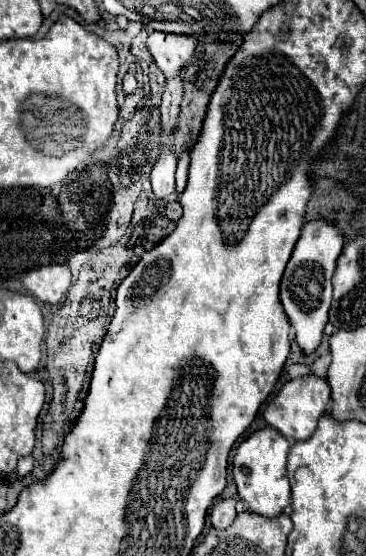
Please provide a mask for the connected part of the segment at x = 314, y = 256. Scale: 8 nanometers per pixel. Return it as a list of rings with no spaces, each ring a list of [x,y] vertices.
[[[323,219],[309,221],[301,231],[301,237],[297,239],[293,255],[283,273],[279,299],[291,327],[295,329],[295,341],[303,349],[303,353],[313,353],[321,343],[323,329],[329,321],[329,307],[333,293],[331,275],[341,255],[341,249],[343,249],[343,235],[337,227],[333,227]]]

